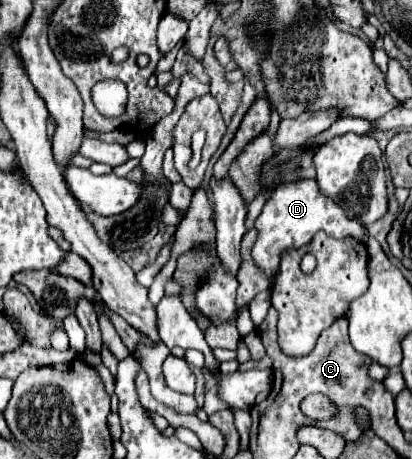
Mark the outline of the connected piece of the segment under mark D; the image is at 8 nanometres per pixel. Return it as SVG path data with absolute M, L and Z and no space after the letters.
M306 178L278 186L278 190L274 190L274 194L264 204L264 210L258 216L254 226L258 228L258 240L252 248L252 256L254 256L256 264L260 268L264 268L268 280L274 280L274 274L278 272L278 262L280 262L282 250L302 248L302 246L310 244L314 234L320 230L332 238L352 236L352 238L366 240L362 226L358 222L350 220L344 214L344 210L334 204L334 200L330 196L322 194L316 180L306 180Z

